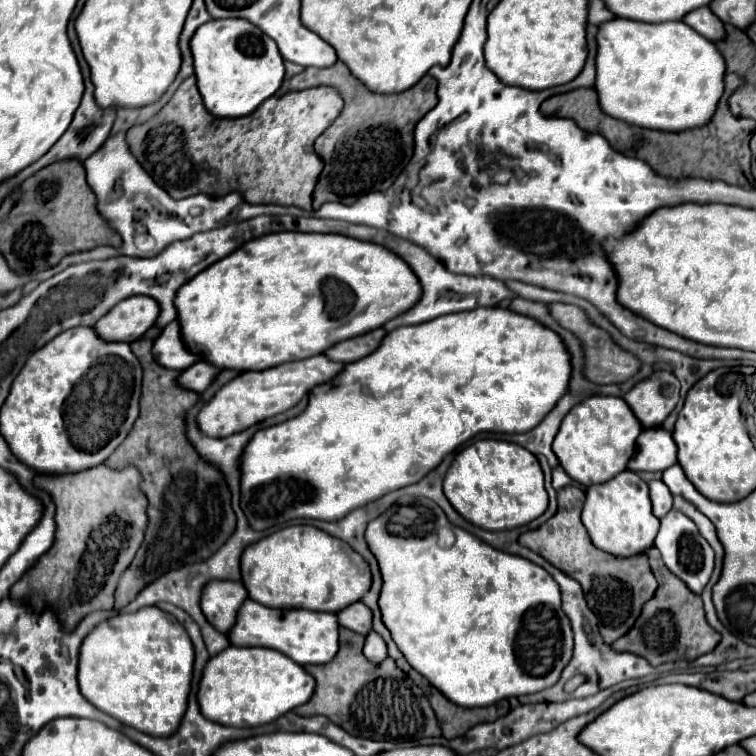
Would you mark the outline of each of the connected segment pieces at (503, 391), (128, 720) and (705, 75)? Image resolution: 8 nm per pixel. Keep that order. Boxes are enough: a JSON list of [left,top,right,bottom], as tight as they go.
[[239,306,571,530],[79,606,195,736],[595,18,725,132]]

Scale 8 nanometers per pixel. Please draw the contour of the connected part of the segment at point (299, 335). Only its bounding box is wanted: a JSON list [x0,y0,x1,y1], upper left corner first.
[175,232,421,370]

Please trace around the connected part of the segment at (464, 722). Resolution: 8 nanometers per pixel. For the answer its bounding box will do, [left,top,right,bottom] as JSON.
[421,684,499,740]

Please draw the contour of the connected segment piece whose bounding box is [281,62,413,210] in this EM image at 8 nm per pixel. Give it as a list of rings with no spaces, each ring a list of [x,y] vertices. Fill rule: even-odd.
[[[337,62],[331,68],[305,68],[301,74],[285,80],[281,92],[305,90],[311,86],[331,86],[339,92],[341,98],[347,96],[343,100],[345,108],[337,120],[315,140],[315,152],[321,156],[325,172],[319,176],[317,188],[313,192],[313,210],[325,202],[353,204],[367,192],[391,188],[395,178],[403,172],[413,156],[411,124],[403,124],[399,116],[375,116],[375,94],[369,92],[343,62]],[[351,170],[353,180],[349,178]]]

